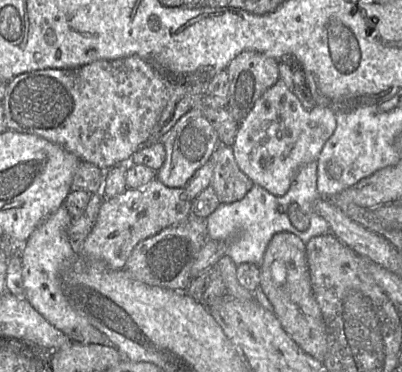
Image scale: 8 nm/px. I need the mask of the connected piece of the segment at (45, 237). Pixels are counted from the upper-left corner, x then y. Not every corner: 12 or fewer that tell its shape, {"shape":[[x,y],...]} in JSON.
{"shape":[[63,204],[20,247],[24,297],[71,341],[109,346],[69,304],[82,257]]}

